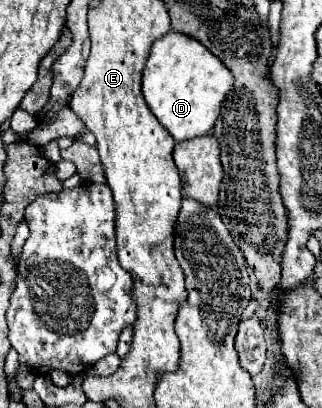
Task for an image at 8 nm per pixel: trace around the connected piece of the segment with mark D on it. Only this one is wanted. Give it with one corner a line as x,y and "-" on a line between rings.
170,30
166,36
156,40
150,50
150,60
146,62
142,76
142,94
158,122
176,142
184,142
206,136
214,128
214,120
218,120
218,112
232,84
232,72
210,54
206,46
186,34

